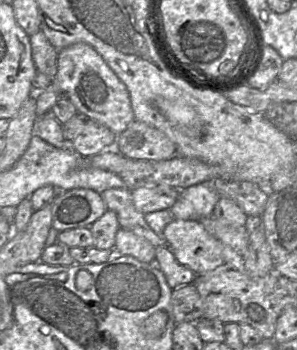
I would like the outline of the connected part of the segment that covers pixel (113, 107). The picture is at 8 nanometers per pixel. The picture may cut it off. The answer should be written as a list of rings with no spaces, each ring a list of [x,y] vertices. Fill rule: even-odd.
[[[73,44],[58,52],[55,78],[44,91],[35,92],[37,117],[51,114],[52,108],[63,95],[75,105],[79,114],[102,123],[117,135],[135,120],[127,87],[88,44]]]

